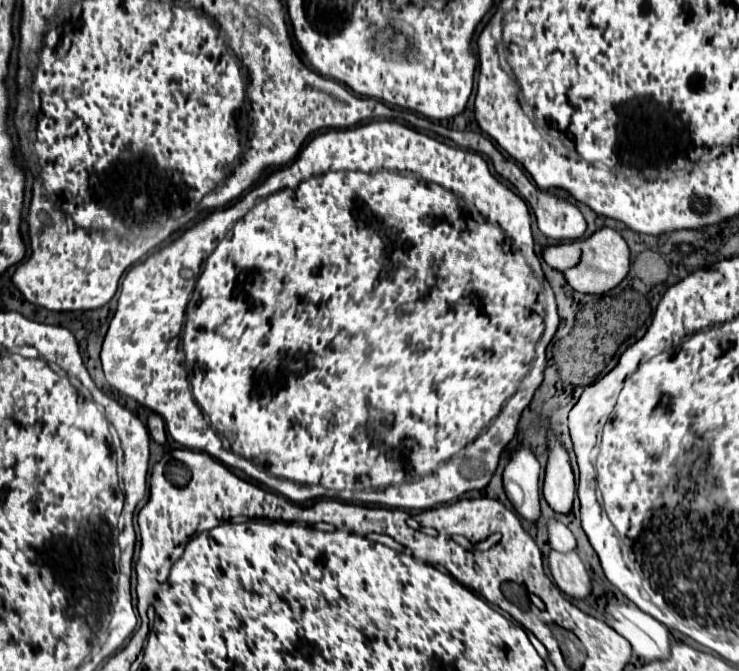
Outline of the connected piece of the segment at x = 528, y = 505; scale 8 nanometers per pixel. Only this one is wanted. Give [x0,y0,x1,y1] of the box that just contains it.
[503,447,541,523]

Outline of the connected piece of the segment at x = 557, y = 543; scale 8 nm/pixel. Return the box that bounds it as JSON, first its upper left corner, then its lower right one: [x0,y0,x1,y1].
[549,521,577,553]

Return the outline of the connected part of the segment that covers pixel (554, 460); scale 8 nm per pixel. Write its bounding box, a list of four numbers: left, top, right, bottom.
[543,435,575,515]

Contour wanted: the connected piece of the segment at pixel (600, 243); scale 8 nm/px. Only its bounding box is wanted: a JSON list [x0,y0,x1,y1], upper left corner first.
[565,229,631,295]

